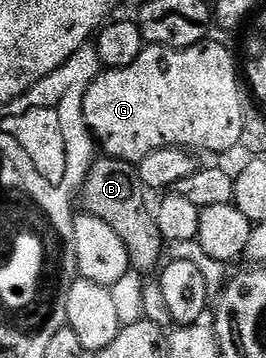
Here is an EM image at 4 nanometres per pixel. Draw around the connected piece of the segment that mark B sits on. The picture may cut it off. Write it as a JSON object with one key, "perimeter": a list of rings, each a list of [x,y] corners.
{"perimeter":[[[102,157],[95,160],[86,180],[81,187],[81,207],[87,214],[99,217],[102,221],[112,225],[116,235],[124,241],[125,248],[129,251],[131,270],[142,277],[148,277],[154,269],[161,266],[162,251],[166,249],[166,242],[156,225],[153,210],[146,207],[144,197],[146,189],[139,181],[135,166],[126,160]]]}

